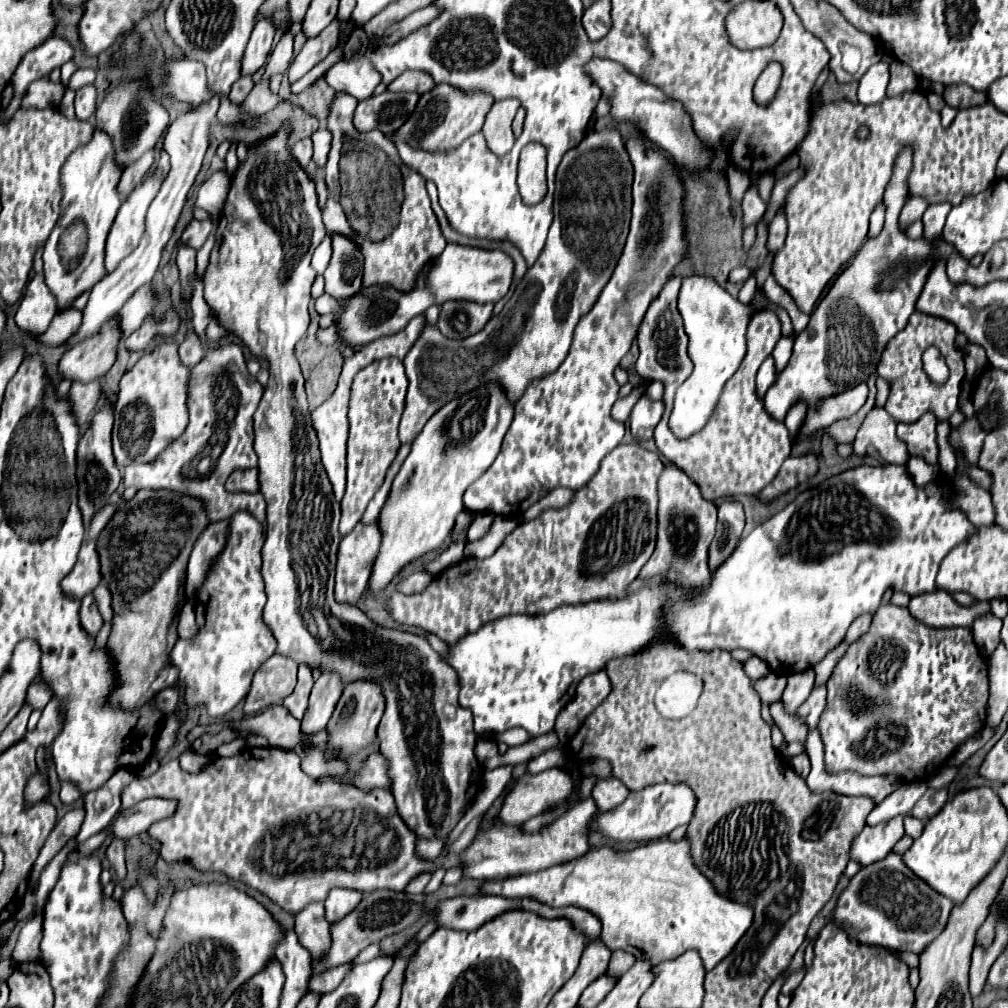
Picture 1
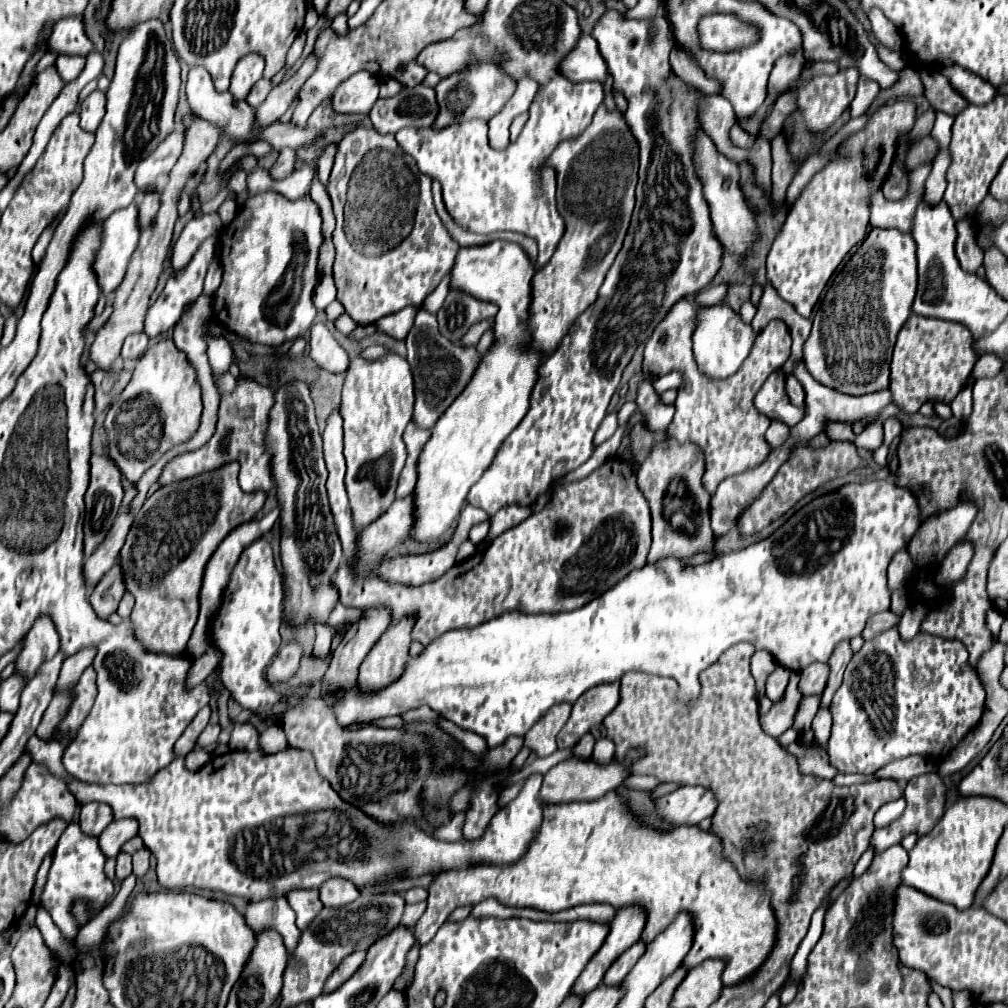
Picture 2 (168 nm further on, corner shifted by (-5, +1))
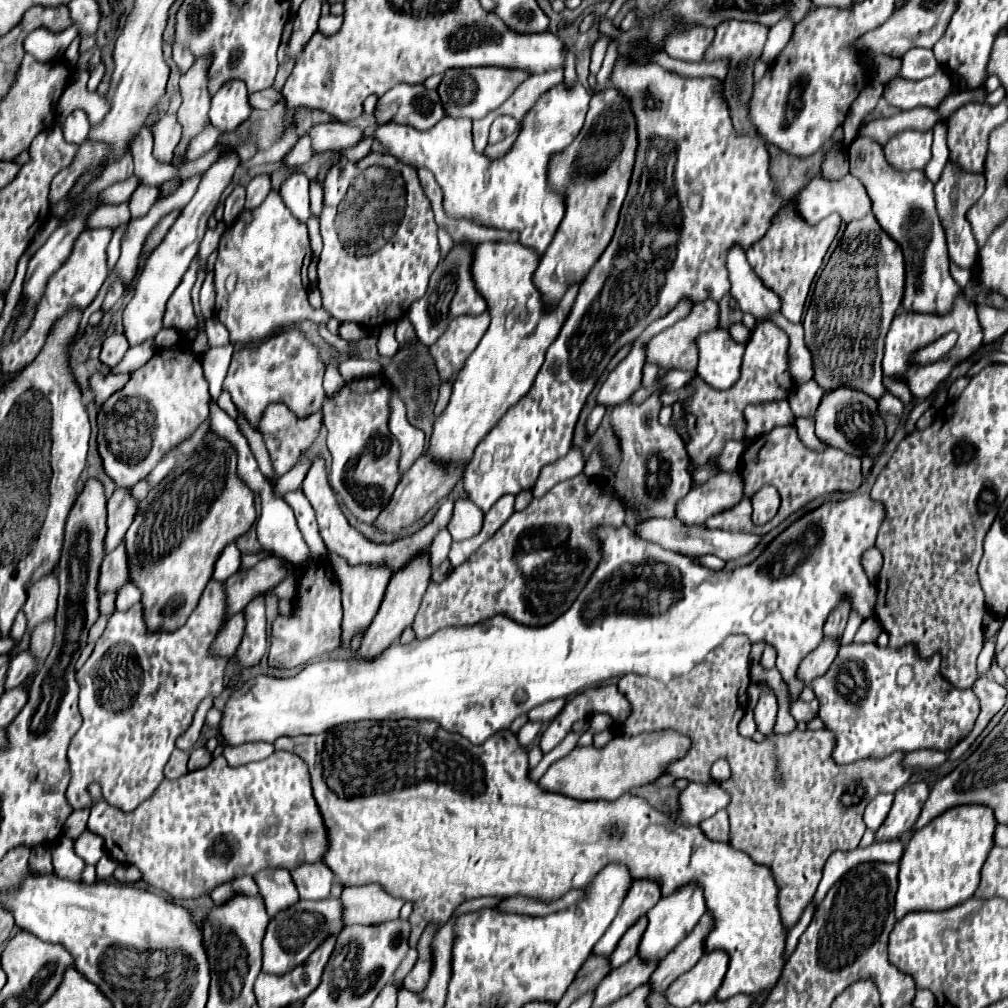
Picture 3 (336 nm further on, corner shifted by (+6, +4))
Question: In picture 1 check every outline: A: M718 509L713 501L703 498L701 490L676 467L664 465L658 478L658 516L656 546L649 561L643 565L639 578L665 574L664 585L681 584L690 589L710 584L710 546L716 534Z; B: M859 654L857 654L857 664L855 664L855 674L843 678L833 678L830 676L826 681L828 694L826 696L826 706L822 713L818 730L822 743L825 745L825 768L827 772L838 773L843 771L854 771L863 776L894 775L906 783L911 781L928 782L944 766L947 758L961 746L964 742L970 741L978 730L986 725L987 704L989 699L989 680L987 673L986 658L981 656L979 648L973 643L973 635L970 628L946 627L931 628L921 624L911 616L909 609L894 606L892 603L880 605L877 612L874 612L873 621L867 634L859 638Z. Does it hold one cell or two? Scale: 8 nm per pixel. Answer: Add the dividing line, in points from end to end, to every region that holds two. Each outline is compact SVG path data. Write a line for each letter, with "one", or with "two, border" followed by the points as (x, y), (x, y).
A: one
B: one

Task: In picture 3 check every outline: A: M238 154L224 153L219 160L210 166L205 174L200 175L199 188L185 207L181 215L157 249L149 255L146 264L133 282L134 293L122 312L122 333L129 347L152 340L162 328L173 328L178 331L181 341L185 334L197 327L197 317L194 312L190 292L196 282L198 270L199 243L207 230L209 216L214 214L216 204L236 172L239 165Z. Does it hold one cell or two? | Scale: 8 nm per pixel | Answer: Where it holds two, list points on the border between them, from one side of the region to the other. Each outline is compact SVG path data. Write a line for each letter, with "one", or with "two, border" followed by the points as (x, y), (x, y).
A: two, border (197, 257), (191, 261), (180, 282), (167, 300), (162, 318), (164, 326)

